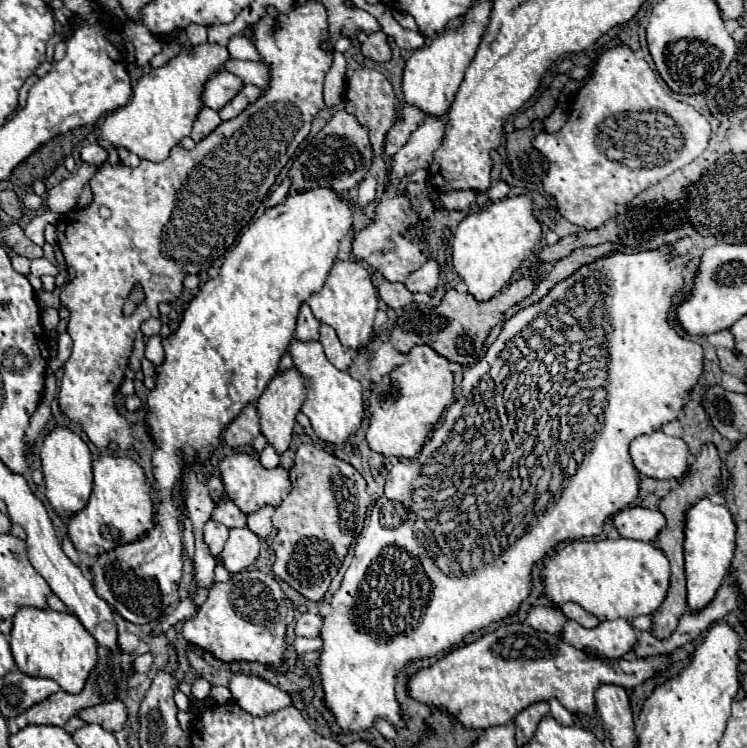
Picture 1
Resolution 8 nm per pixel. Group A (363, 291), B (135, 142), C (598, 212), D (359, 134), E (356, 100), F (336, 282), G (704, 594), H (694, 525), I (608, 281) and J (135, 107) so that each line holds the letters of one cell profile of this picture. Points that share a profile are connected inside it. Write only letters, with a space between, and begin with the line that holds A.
A F
B J
C
D
E
G H
I

